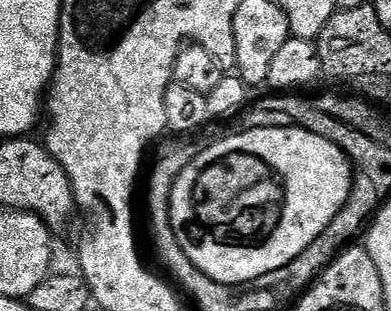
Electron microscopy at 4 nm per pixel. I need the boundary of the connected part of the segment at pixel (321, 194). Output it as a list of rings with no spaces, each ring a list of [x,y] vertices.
[[[288,126],[286,128],[247,129],[246,132],[234,131],[222,138],[221,141],[215,142],[214,145],[207,146],[189,163],[187,170],[183,170],[183,174],[179,174],[179,178],[173,183],[169,199],[169,224],[173,228],[173,233],[183,254],[187,254],[189,261],[207,279],[214,280],[216,284],[236,286],[243,282],[251,282],[255,278],[263,278],[263,274],[280,272],[281,269],[289,267],[293,260],[312,246],[328,228],[328,224],[339,214],[341,207],[347,202],[348,196],[352,192],[354,181],[355,169],[344,150],[335,142],[328,141],[327,138],[323,138],[319,134],[308,132],[305,128]]]

